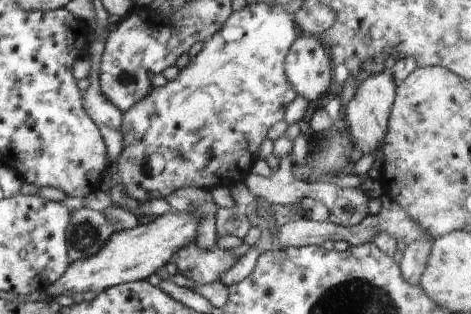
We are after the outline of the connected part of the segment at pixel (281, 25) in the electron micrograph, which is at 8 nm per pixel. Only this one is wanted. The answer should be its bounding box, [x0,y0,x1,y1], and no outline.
[117,3,300,203]

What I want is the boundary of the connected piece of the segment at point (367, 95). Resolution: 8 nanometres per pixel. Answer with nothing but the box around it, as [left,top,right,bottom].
[343,70,397,154]

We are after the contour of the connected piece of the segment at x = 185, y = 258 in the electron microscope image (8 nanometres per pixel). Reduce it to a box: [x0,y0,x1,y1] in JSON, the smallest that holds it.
[170,242,238,286]

